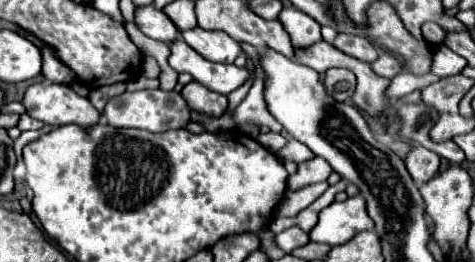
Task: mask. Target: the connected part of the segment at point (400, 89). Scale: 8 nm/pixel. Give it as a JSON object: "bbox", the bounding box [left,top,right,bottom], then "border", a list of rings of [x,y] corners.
{"bbox":[384,71,440,99],"border":[[[400,71],[400,75],[396,75],[392,81],[390,81],[390,85],[388,85],[388,89],[384,91],[386,93],[386,97],[388,99],[402,99],[404,95],[408,95],[408,93],[412,93],[414,89],[424,89],[426,85],[430,85],[430,83],[434,83],[434,81],[438,81],[440,77],[436,77],[436,75],[432,75],[432,73],[428,73],[428,75],[412,75],[412,73],[408,73],[408,71]]]}

